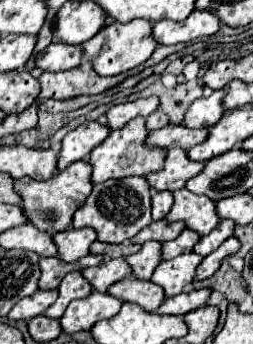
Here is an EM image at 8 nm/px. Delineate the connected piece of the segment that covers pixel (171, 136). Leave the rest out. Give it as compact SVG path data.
M167 125L167 127L161 127L159 131L151 131L149 137L147 137L147 143L149 147L165 147L165 149L171 149L171 147L181 147L185 151L189 151L191 147L195 147L197 143L201 143L203 139L207 139L209 135L209 129L189 129L189 127L183 127L183 125Z

